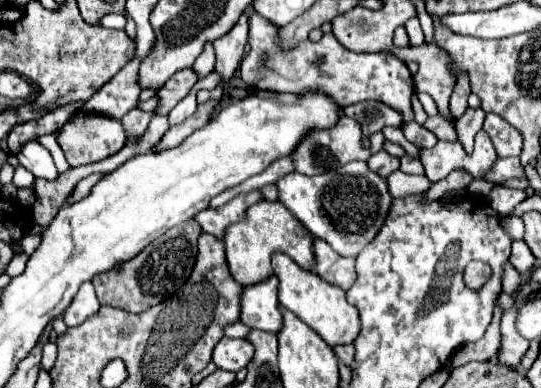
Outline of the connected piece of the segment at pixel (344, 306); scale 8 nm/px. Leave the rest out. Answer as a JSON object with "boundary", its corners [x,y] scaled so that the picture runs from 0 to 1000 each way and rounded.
{"boundary":[[[506,655],[503,680],[506,680],[506,706],[518,722],[514,773],[525,794],[543,804],[555,825],[562,825],[610,892],[654,881],[654,866],[662,866],[665,856],[665,820],[662,820],[662,799],[651,784],[643,784],[640,753],[632,742],[617,742],[614,732],[603,732],[603,722],[595,722],[588,706],[573,696],[555,691],[529,655]]]}

